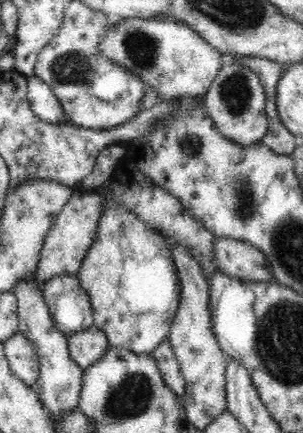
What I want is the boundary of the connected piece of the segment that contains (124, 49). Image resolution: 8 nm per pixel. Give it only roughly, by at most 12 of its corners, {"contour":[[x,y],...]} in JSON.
{"contour":[[172,16],[116,18],[99,51],[164,101],[204,96],[223,53]]}

